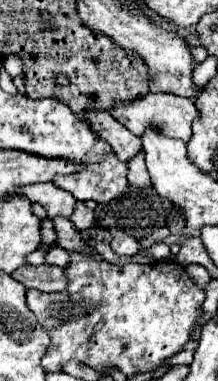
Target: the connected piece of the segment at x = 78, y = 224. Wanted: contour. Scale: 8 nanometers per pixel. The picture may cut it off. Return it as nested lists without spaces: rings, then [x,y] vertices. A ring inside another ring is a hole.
[[[76,202],[76,210],[74,210],[74,214],[70,216],[70,222],[72,222],[74,228],[78,228],[78,230],[86,230],[86,228],[94,228],[94,226],[96,226],[94,212],[88,210],[84,202]]]

